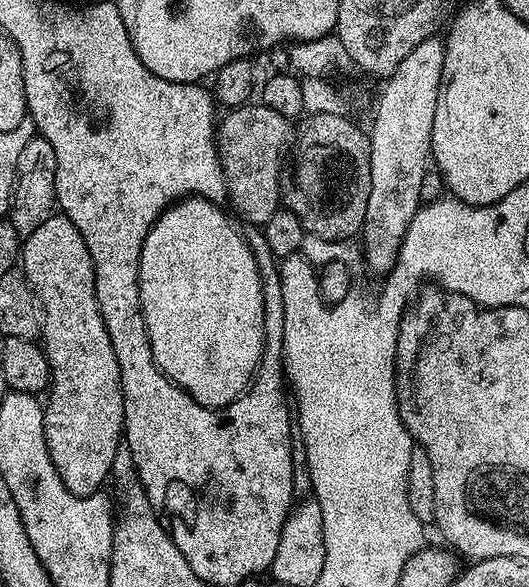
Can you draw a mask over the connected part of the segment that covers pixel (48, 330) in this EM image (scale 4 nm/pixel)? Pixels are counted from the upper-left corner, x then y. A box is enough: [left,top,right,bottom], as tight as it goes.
[20,213,124,495]

